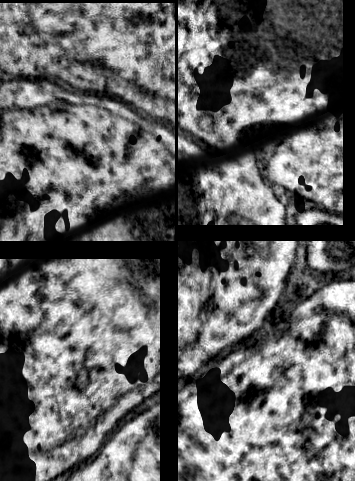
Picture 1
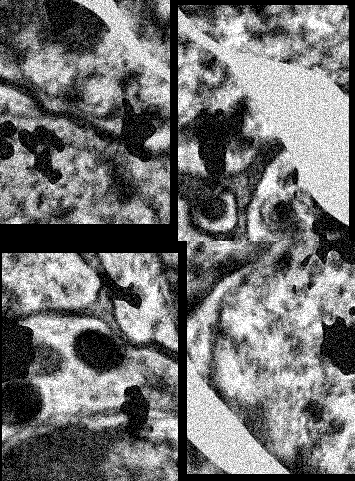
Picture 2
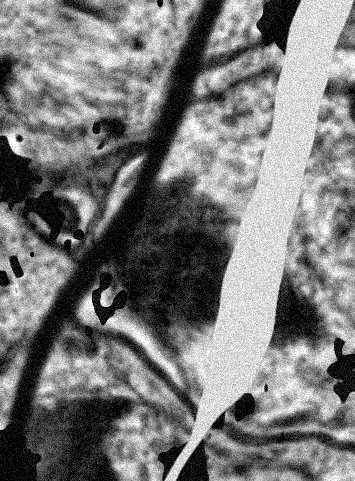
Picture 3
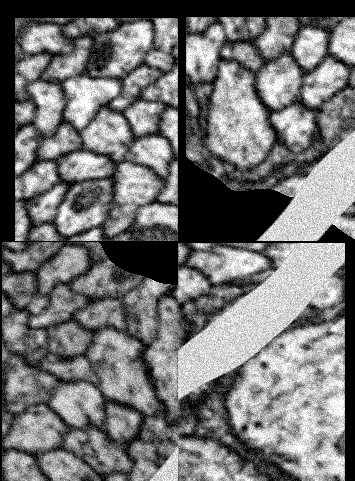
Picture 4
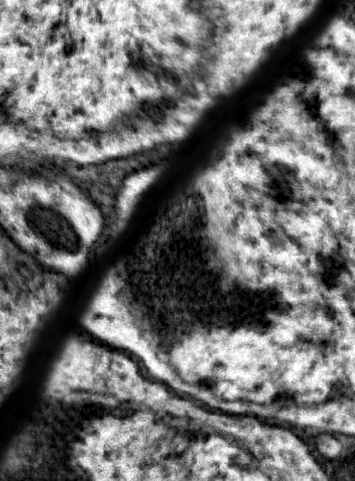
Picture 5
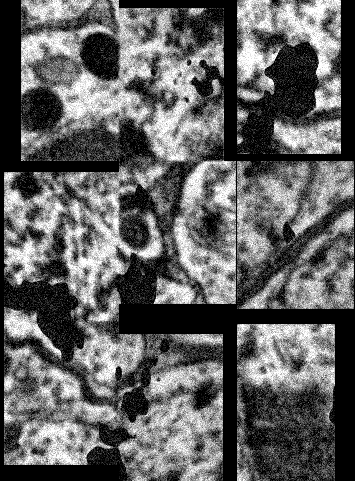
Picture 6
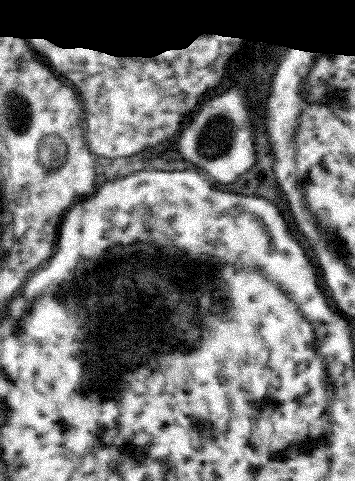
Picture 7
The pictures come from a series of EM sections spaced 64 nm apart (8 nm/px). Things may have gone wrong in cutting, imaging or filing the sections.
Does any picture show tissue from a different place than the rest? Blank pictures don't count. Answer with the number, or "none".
4

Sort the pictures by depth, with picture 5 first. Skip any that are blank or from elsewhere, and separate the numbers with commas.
5, 7, 3, 1, 6, 2

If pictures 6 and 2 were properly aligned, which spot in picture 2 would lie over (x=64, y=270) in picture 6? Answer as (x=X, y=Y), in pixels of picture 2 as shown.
(x=286, y=36)

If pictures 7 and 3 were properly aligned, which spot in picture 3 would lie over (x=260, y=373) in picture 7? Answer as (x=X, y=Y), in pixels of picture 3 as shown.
(x=250, y=146)

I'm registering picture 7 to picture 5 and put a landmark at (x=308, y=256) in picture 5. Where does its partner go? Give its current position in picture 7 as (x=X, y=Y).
(x=151, y=433)

